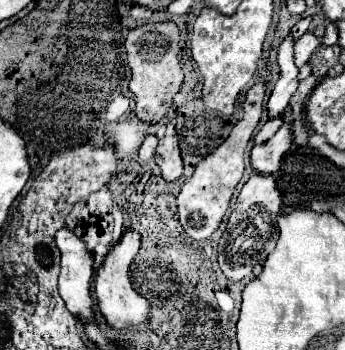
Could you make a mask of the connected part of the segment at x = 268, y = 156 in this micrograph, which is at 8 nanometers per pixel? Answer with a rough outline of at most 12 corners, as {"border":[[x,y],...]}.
{"border":[[289,108],[281,130],[251,150],[251,168],[269,176],[279,172],[291,146]]}

